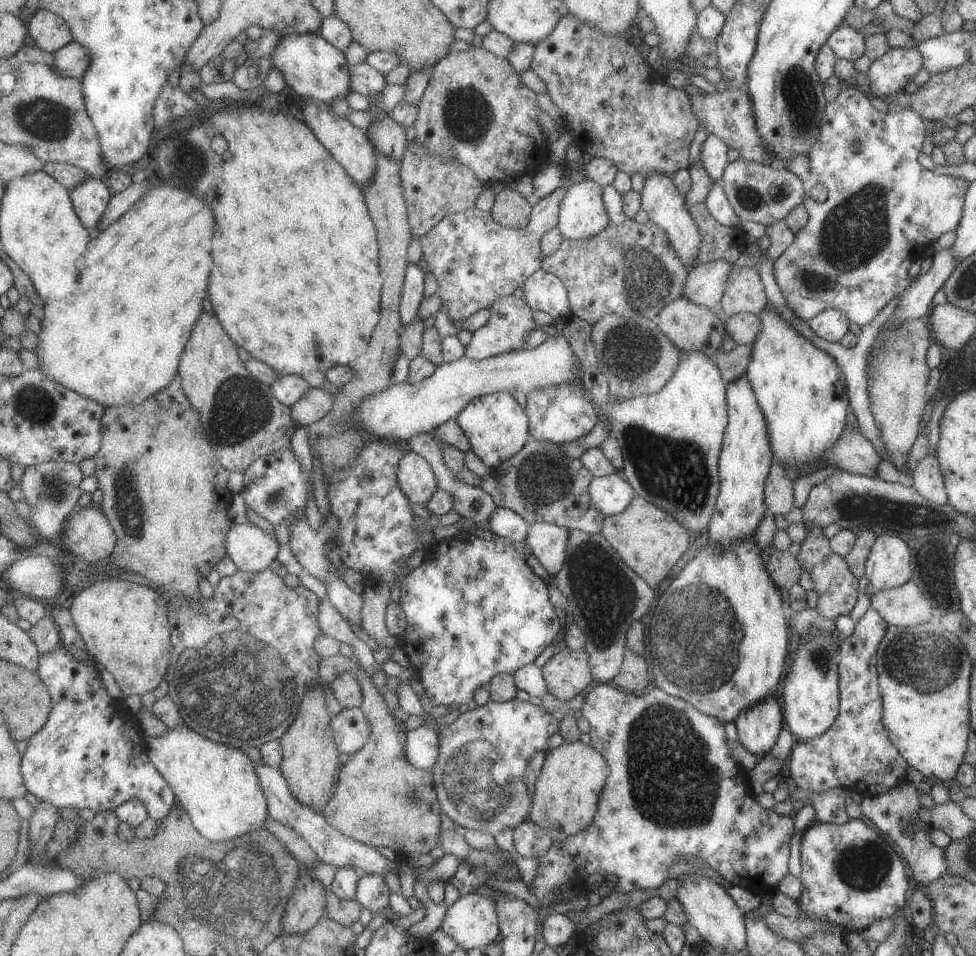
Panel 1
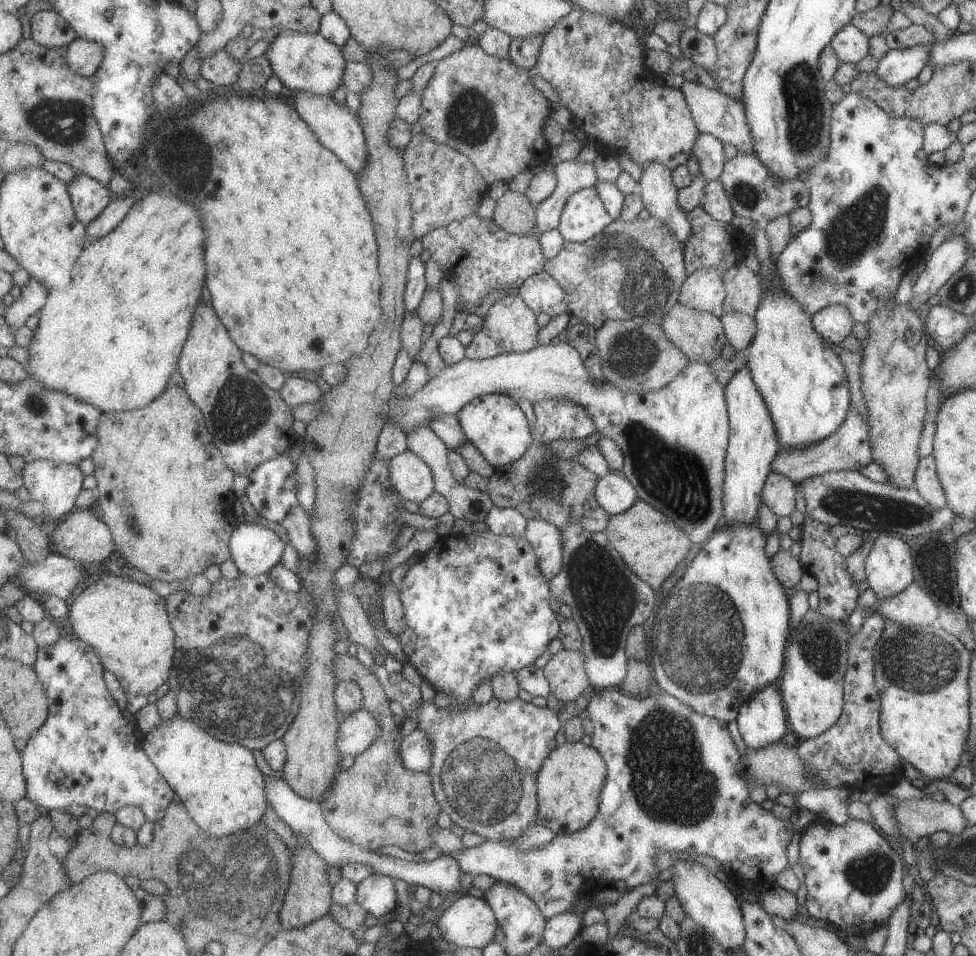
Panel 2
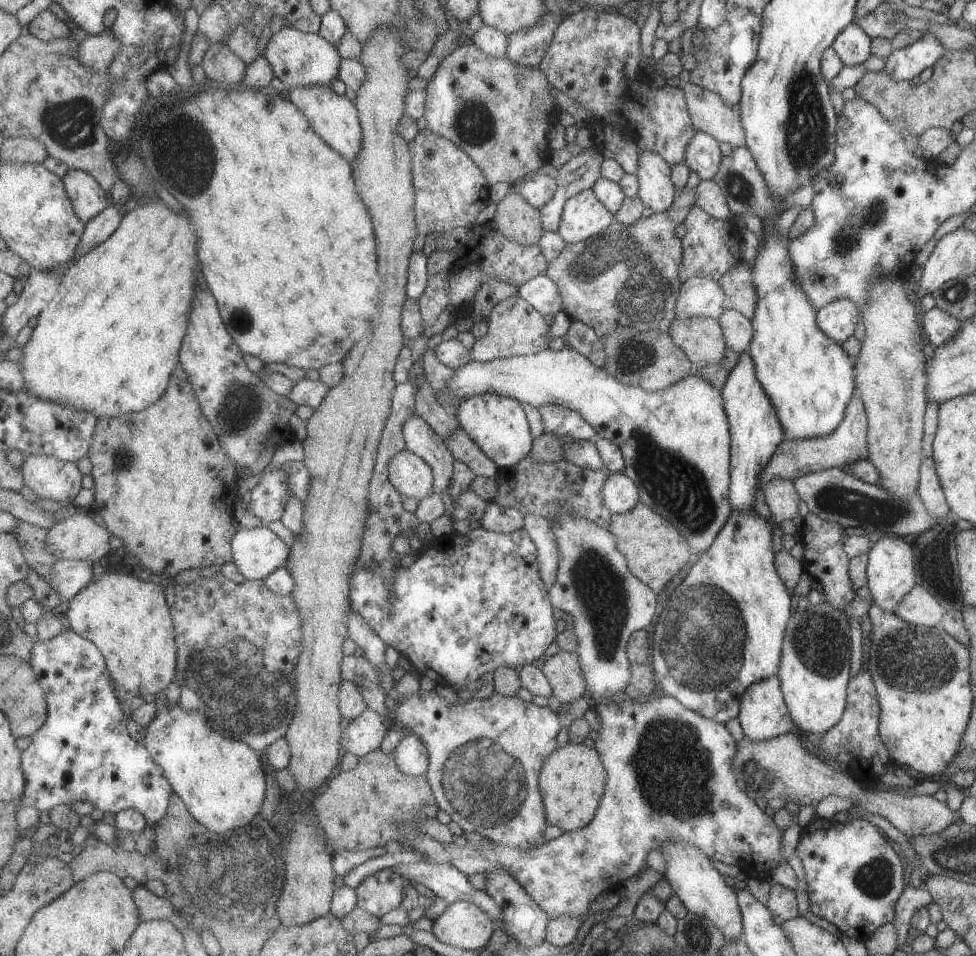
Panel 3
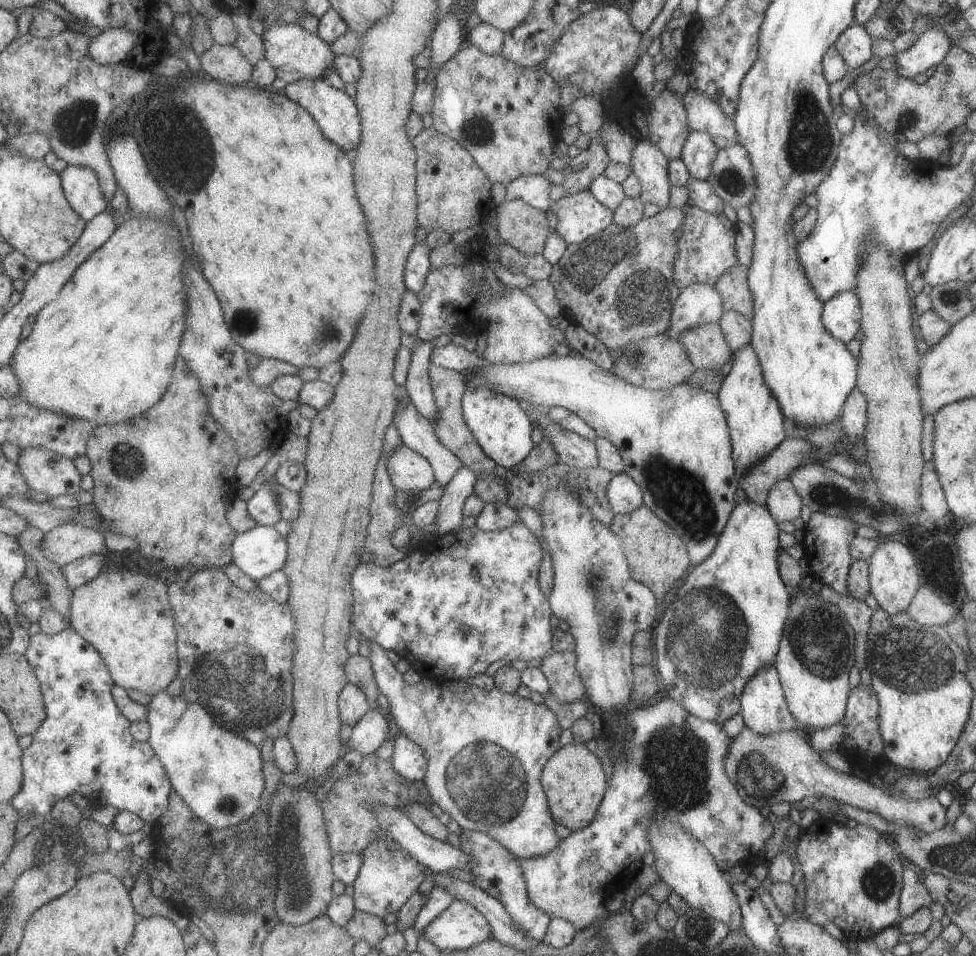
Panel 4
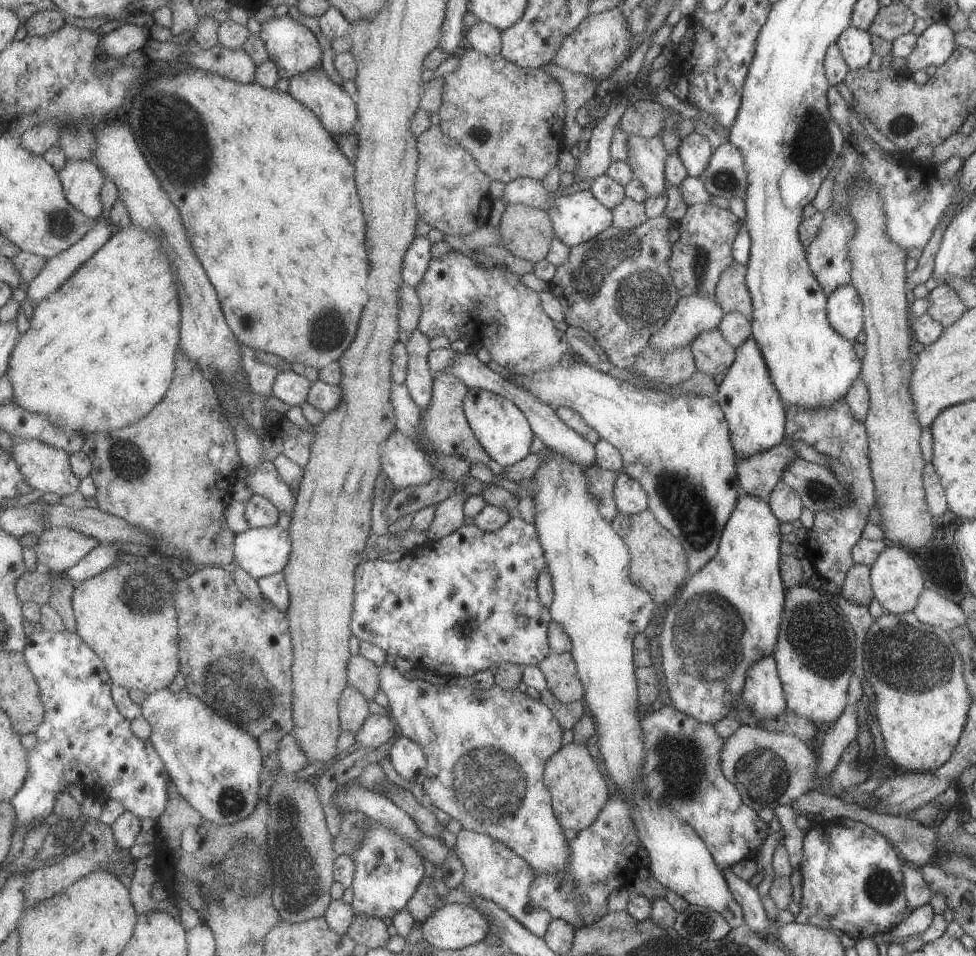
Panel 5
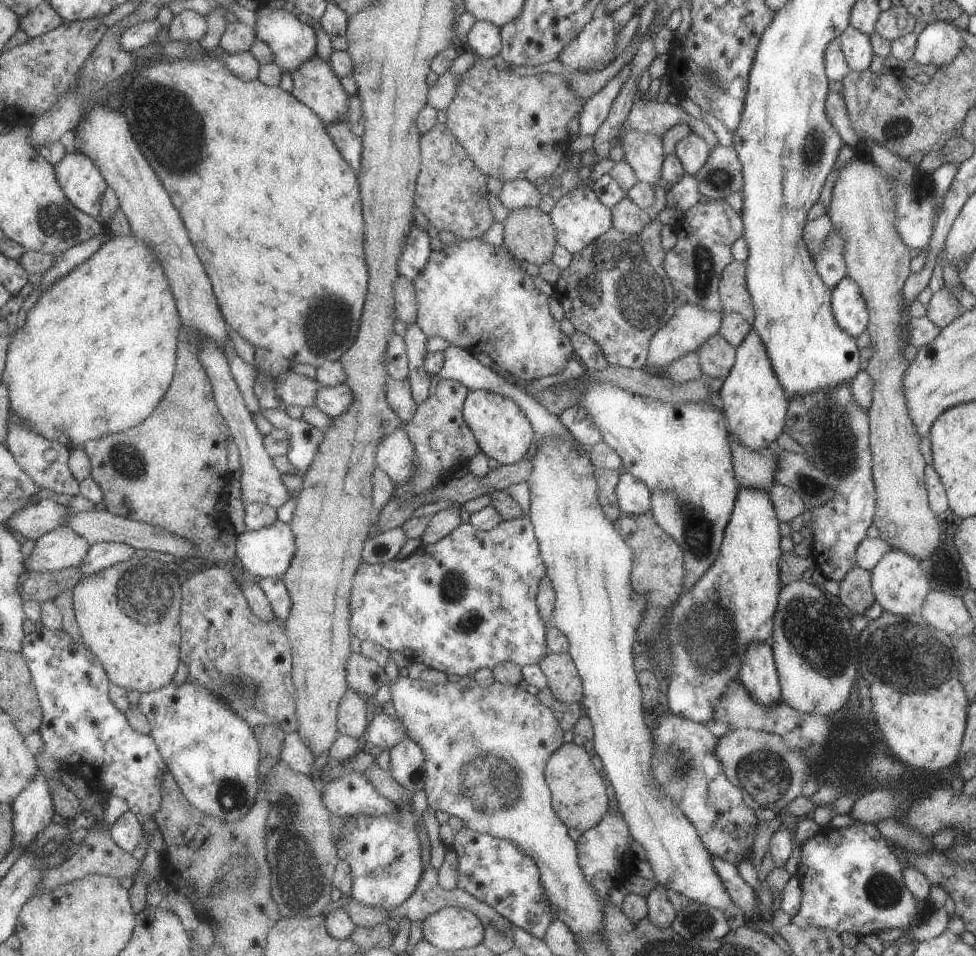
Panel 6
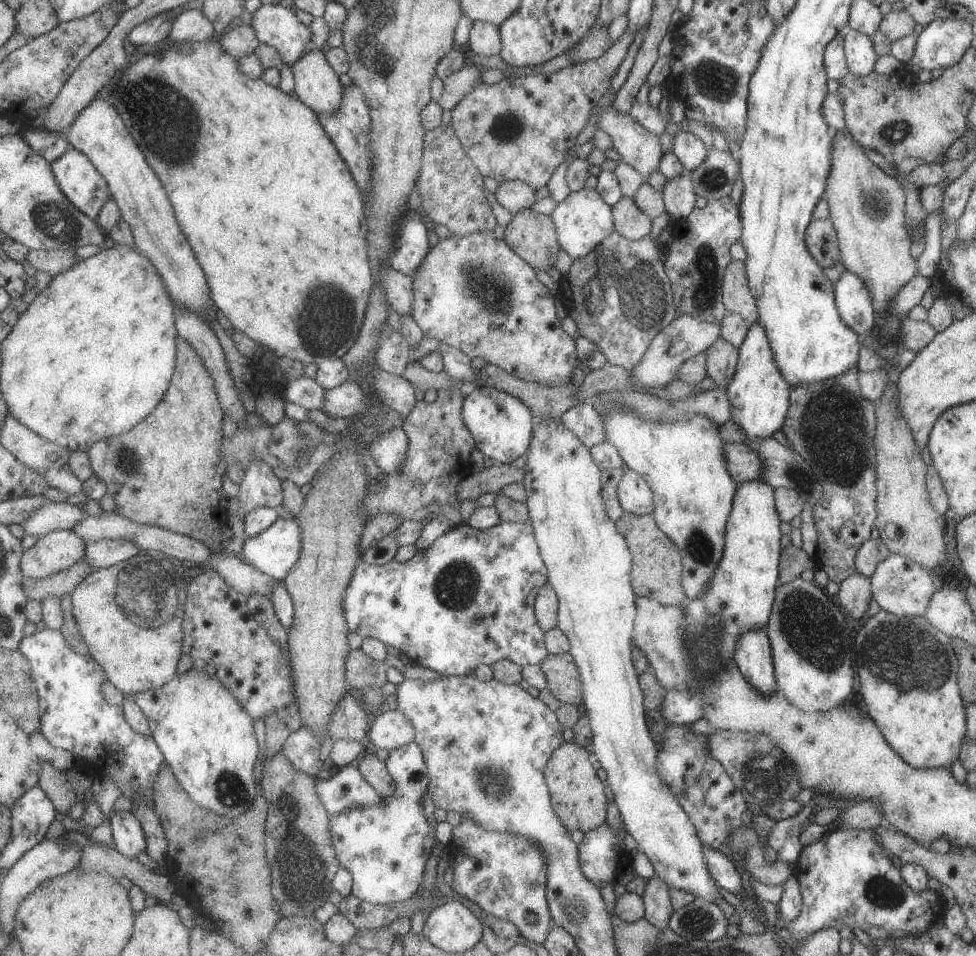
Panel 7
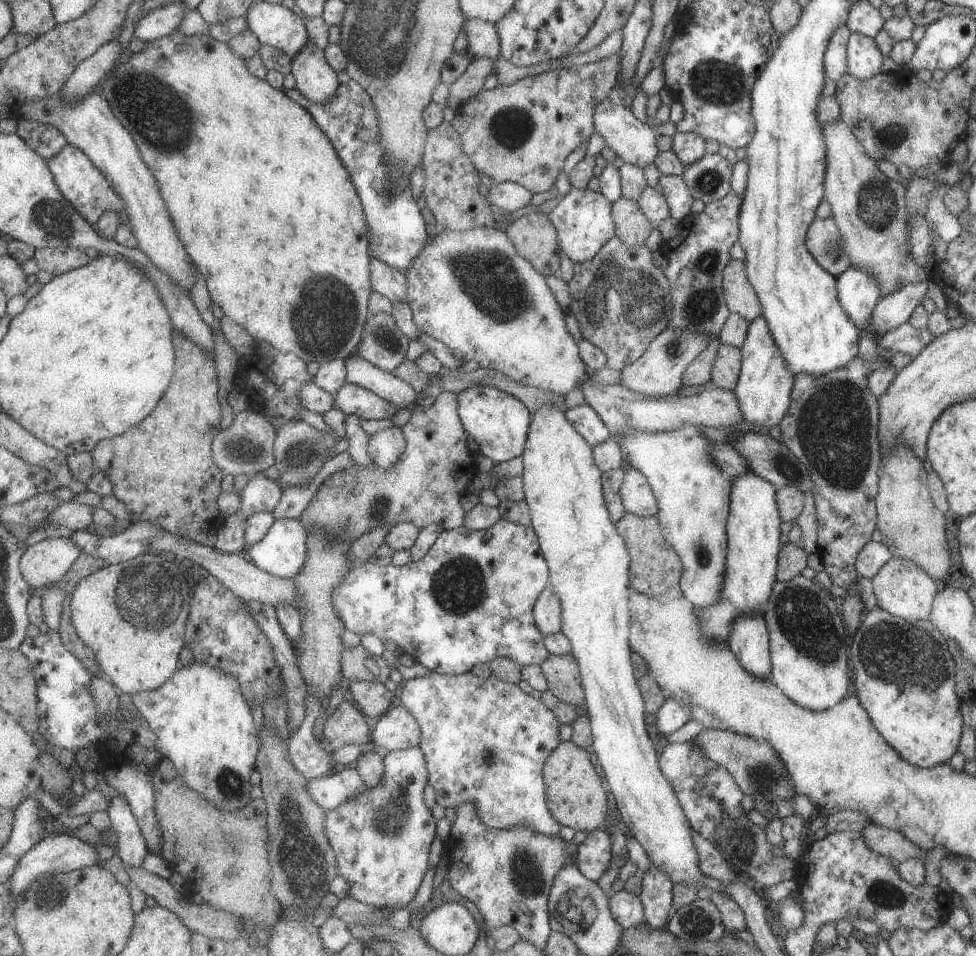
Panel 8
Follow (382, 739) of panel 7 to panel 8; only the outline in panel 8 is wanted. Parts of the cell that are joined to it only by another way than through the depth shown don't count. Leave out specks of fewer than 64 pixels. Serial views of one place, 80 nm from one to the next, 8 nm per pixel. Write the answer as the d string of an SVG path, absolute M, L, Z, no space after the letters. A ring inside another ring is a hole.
M401 703L379 719L372 740L389 751L410 749L420 743L420 727L406 704Z

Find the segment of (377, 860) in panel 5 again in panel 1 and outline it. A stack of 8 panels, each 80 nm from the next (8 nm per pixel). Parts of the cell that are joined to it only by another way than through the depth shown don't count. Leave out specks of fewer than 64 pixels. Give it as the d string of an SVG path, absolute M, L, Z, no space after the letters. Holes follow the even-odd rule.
M362 873L358 882L357 900L364 908L375 915L391 904L392 888L389 886L386 877Z

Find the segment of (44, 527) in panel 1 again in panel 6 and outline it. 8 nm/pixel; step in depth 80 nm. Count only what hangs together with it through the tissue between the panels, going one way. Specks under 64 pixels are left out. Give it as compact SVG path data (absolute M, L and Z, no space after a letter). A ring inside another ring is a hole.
M15 422L8 423L9 438L7 449L11 450L15 460L27 475L35 480L35 484L43 489L49 489L63 495L80 495L80 481L73 475L70 468L71 447L63 443L54 442L33 431L28 425L21 426Z

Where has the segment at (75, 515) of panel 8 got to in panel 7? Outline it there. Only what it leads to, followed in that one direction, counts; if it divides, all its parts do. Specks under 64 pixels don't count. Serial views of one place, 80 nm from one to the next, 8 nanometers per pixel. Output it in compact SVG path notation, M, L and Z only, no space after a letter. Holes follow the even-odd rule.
M51 502L35 510L33 516L29 516L21 526L27 536L36 536L40 539L55 531L74 530L79 522L83 522L87 516L82 505L69 504L69 502Z

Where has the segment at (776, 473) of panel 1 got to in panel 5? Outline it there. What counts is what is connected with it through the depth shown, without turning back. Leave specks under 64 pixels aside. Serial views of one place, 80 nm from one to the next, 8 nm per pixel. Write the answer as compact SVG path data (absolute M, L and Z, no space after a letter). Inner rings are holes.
M780 481L771 490L767 504L779 523L791 523L801 514L802 503L799 496Z

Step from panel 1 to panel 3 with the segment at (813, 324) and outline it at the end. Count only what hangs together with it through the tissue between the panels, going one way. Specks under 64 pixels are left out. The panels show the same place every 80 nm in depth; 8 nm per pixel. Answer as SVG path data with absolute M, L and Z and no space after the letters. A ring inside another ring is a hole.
M839 298L816 311L815 324L829 340L841 345L853 335L859 317L855 304Z

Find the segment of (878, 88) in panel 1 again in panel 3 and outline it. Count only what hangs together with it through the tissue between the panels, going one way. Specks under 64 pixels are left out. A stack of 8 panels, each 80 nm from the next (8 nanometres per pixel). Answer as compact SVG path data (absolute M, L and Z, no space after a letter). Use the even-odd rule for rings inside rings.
M925 32L921 39L906 48L892 50L885 58L882 71L887 72L891 80L910 81L925 68L932 68L944 52L939 40L933 34Z

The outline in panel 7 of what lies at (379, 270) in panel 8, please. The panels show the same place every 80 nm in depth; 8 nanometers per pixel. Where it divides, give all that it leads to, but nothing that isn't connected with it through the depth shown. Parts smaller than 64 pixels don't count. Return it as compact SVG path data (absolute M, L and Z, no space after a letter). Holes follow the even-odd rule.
M385 268L381 286L396 313L402 316L413 316L413 278L395 270Z

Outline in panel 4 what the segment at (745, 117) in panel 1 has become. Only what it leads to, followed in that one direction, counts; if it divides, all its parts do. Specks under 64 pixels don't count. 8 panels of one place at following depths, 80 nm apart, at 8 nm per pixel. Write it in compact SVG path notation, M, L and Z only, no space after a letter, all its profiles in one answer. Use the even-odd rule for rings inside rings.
M688 87L682 102L689 131L706 132L711 139L721 137L728 143L737 140L733 116L725 116L717 102L703 96L703 92Z

